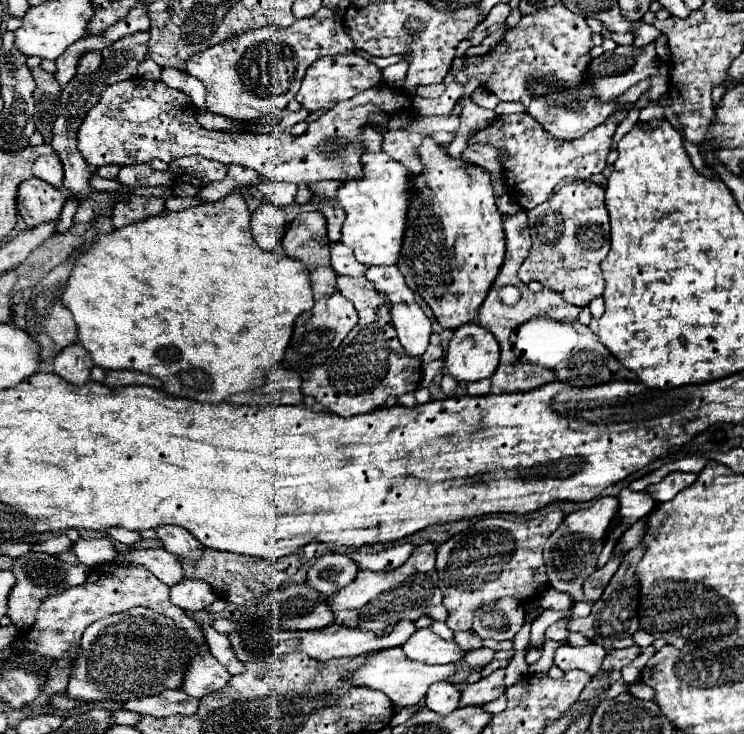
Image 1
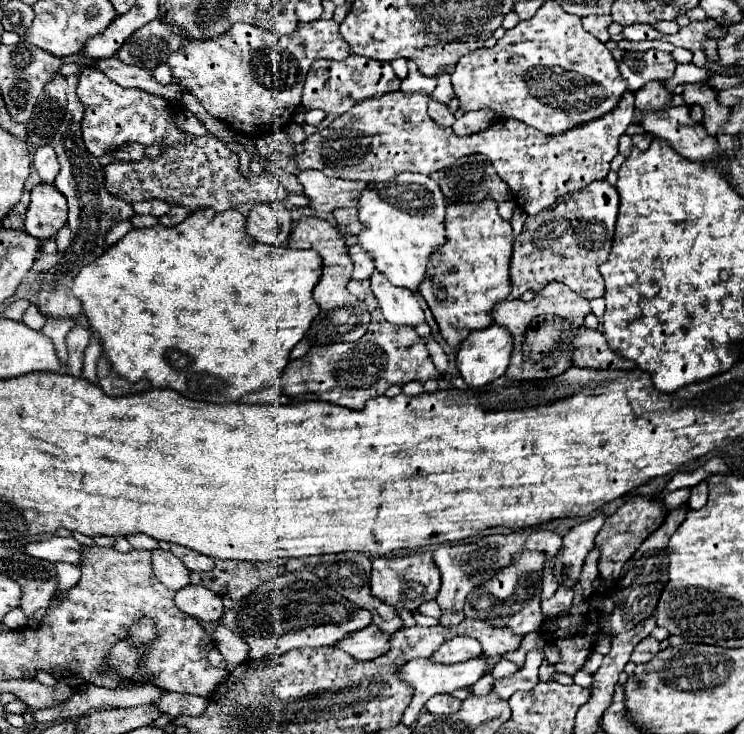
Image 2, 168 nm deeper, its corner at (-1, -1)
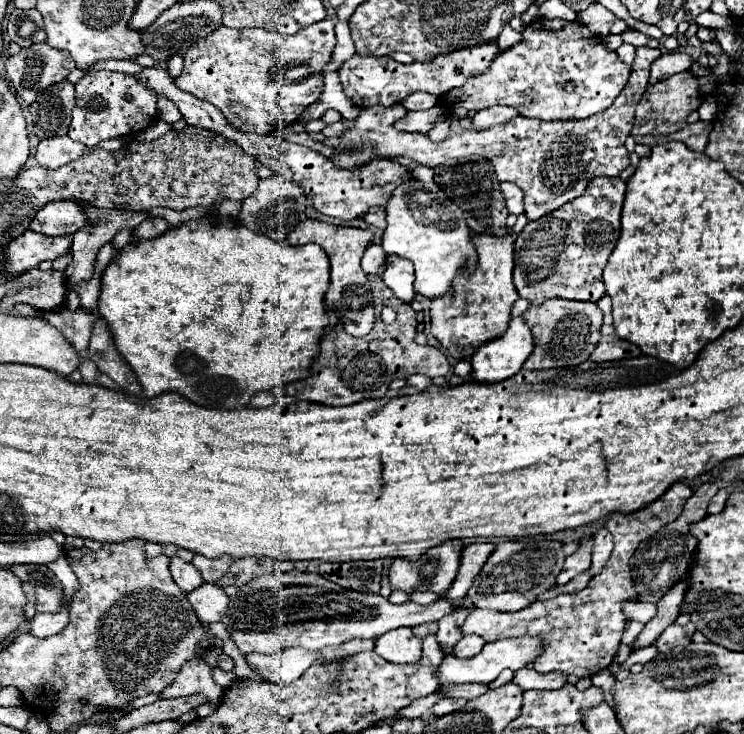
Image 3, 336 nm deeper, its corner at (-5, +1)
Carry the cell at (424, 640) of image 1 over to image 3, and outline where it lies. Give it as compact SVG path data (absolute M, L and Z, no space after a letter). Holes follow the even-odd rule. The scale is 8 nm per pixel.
M475 634L463 636L463 638L453 646L453 656L457 656L457 658L471 658L471 656L475 656L475 654L481 652L483 644L485 644L483 638L479 638L479 636L475 636Z

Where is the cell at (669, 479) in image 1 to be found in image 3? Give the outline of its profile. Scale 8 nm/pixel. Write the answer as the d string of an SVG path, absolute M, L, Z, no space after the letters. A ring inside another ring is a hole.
M721 488L721 490L715 494L715 498L711 498L707 512L709 512L709 514L719 514L719 512L725 508L725 500L727 500L727 492L725 492L725 488Z

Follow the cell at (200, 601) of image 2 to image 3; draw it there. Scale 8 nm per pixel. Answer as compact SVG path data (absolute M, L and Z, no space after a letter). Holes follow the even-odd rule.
M201 584L187 594L187 600L203 624L219 622L229 606L229 596L215 584Z

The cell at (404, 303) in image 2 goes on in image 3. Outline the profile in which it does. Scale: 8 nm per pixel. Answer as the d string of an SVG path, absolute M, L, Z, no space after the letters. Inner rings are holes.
M387 256L387 268L381 274L381 280L387 288L393 290L397 298L403 302L413 302L415 290L413 290L413 264L399 256Z

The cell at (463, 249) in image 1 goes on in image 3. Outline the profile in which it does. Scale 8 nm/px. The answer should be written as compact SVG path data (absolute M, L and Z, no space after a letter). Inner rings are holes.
M471 234L473 246L477 250L477 266L475 274L459 274L455 278L455 286L451 286L451 294L443 294L443 298L431 300L431 332L433 336L447 348L453 358L469 358L477 350L479 344L501 336L507 330L507 322L511 320L511 306L519 298L513 286L513 244L515 238L511 234L505 236L491 236L491 234Z

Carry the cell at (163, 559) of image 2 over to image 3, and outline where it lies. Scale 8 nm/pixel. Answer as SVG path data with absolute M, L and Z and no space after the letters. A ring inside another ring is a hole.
M173 556L173 558L171 558L169 570L171 570L171 576L173 576L175 584L177 584L183 592L191 592L191 590L195 590L197 586L203 584L203 578L201 578L199 570L197 570L191 562L181 560L179 556Z

